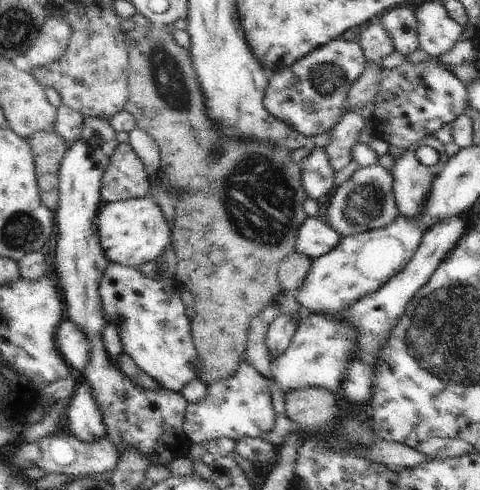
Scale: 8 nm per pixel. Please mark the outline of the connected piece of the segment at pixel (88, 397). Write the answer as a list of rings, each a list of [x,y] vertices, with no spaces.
[[[79,380],[73,397],[68,402],[68,428],[80,442],[94,444],[106,435],[102,413],[92,396],[92,388]]]

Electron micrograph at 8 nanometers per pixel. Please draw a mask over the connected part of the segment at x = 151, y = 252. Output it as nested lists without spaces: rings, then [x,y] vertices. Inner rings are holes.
[[[150,196],[102,203],[98,210],[98,234],[100,246],[109,262],[127,267],[144,266],[164,254],[173,242],[170,224],[160,206]]]

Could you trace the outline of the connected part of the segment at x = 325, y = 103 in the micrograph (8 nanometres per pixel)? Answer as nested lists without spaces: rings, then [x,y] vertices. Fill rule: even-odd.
[[[332,40],[294,62],[288,68],[278,68],[268,81],[264,106],[272,116],[286,122],[296,132],[310,138],[329,132],[341,119],[350,87],[368,66],[362,47],[356,41]]]

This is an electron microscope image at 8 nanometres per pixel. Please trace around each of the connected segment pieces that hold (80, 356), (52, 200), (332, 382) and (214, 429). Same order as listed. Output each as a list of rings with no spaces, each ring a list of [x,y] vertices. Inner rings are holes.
[[[63,319],[57,328],[56,344],[76,375],[86,368],[86,364],[90,364],[88,338],[82,334],[82,330],[78,330],[74,322]]]
[[[55,131],[36,132],[28,138],[35,160],[35,173],[42,202],[52,211],[59,204],[59,170],[68,147]]]
[[[305,313],[299,320],[296,334],[292,336],[290,346],[278,356],[276,360],[271,359],[270,368],[272,369],[272,380],[278,384],[278,388],[286,394],[290,390],[298,390],[298,388],[306,388],[306,386],[316,386],[326,388],[335,394],[339,393],[339,388],[342,386],[344,374],[348,370],[348,360],[354,356],[354,350],[358,346],[358,330],[354,330],[346,320],[334,320],[333,316]]]
[[[242,358],[230,378],[208,386],[208,392],[200,402],[188,405],[184,417],[184,434],[194,444],[203,444],[224,436],[235,440],[244,436],[264,438],[274,428],[277,416],[268,385],[267,378],[250,366],[246,358]]]

